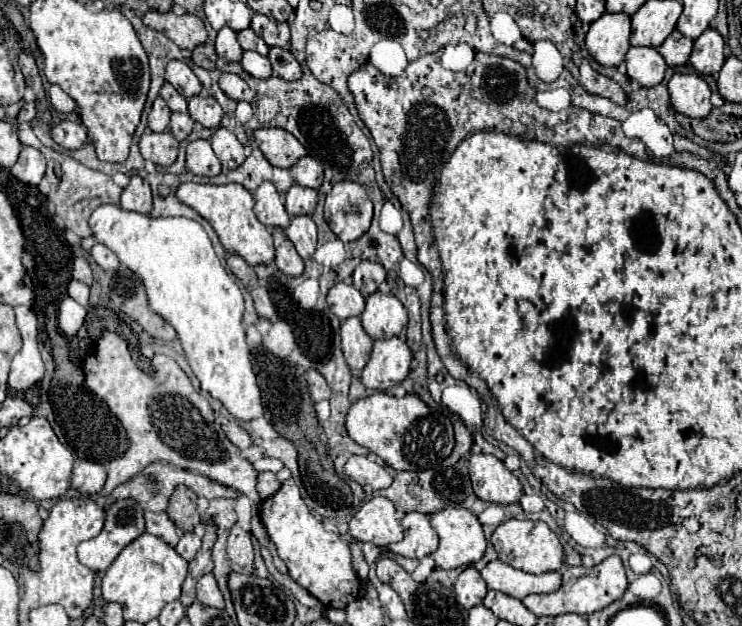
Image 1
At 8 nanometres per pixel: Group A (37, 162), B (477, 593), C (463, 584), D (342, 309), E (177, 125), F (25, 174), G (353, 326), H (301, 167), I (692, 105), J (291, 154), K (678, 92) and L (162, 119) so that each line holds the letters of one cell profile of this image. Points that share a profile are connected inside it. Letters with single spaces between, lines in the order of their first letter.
A F
B C
D
E
G
H
I K
J
L

